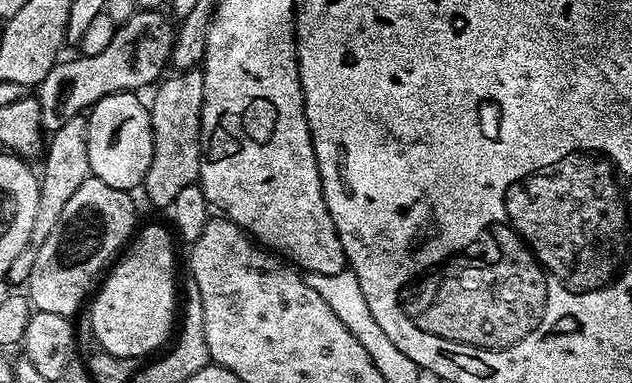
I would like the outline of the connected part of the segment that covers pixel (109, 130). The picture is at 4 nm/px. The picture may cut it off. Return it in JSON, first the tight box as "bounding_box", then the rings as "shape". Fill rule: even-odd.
{"bounding_box":[86,92,153,193],"shape":[[[118,92],[101,98],[86,113],[88,124],[88,156],[90,175],[95,176],[105,186],[113,186],[113,190],[130,193],[131,188],[138,189],[143,179],[149,174],[149,162],[153,162],[153,126],[151,125],[151,109],[133,92]]]}

